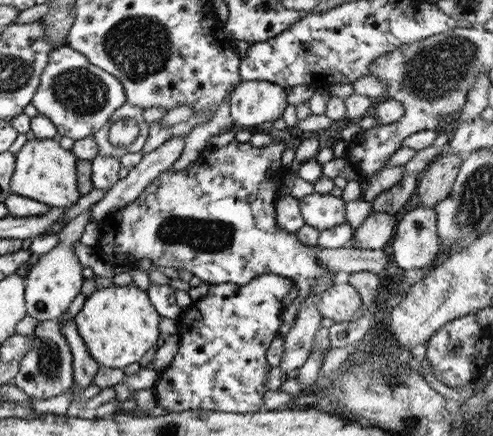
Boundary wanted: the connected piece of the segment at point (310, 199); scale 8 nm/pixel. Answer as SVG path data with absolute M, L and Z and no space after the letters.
M310 193L297 201L304 224L319 231L331 229L347 221L344 201L331 194Z

